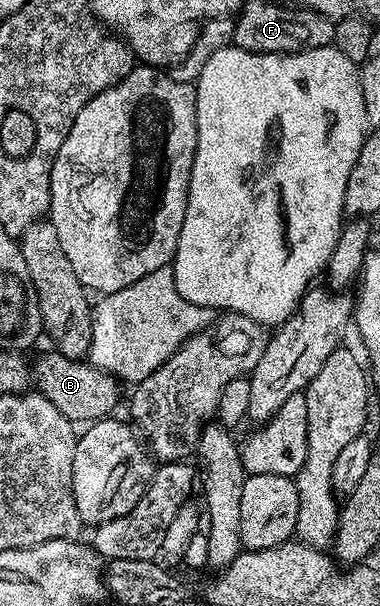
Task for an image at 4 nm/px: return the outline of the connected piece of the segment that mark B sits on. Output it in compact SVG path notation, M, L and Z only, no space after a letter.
M48 350L36 364L33 364L34 387L65 414L72 422L94 422L108 419L119 404L120 381L102 368L95 367L86 359L70 360L59 352Z

